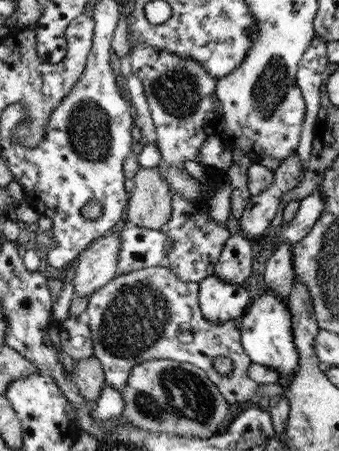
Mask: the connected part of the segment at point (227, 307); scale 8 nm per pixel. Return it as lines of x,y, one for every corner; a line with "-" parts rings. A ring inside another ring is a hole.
214,274
204,278
199,285
200,309
213,324
238,322
252,302
245,287
225,282

